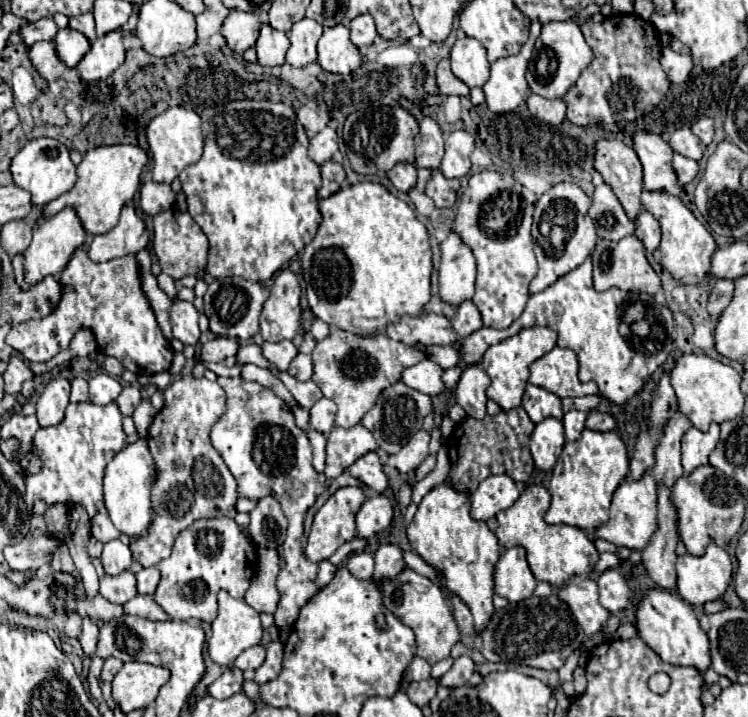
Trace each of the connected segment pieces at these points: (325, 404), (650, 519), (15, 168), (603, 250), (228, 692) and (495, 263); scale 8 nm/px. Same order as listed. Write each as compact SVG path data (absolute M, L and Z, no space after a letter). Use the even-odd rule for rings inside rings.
M320 398L310 408L312 428L320 430L322 434L328 434L334 428L334 422L336 422L336 402L332 402L332 398Z
M648 472L642 480L630 480L630 482L622 482L618 486L618 490L612 496L612 506L608 512L608 522L604 522L602 526L594 528L592 536L598 540L608 540L616 546L624 546L624 548L634 548L634 550L644 550L644 546L648 546L648 542L652 540L652 534L656 532L656 480L654 476Z
M36 138L24 144L10 166L14 182L32 194L32 204L48 204L76 184L76 166L70 160L68 148L54 138Z
M626 236L618 242L610 240L600 240L592 252L592 262L594 262L594 288L604 292L610 290L612 286L620 290L632 290L632 292L646 292L646 294L656 294L662 284L658 274L652 270L652 266L646 260L644 246L636 236Z
M228 668L210 688L208 688L208 694L222 700L222 698L230 698L232 694L240 692L242 690L242 684L244 684L244 676L238 668Z
M484 170L470 176L470 184L464 190L452 232L474 252L478 264L478 280L474 304L482 314L484 326L508 328L524 310L530 294L528 286L536 276L534 242L530 236L532 214L538 196L516 182L510 174L496 170Z

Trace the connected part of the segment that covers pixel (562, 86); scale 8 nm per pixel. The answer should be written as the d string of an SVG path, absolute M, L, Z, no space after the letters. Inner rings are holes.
M572 20L566 22L548 22L542 26L542 32L534 44L532 58L528 62L528 88L534 94L540 94L542 98L554 100L554 98L564 98L564 94L576 84L578 76L582 74L584 68L590 66L594 60L592 48L586 44L584 34L580 32L580 26Z

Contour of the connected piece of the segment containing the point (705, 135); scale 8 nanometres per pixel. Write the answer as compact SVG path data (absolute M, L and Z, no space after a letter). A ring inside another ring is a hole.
M700 118L700 120L692 126L692 132L694 132L704 144L710 144L712 138L714 138L714 122L712 122L712 118Z

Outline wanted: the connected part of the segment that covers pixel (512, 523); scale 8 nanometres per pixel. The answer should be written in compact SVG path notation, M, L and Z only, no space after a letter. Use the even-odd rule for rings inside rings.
M544 486L526 488L508 510L496 516L500 524L496 536L498 540L508 540L504 542L504 546L516 546L516 544L524 546L534 578L548 582L552 588L560 590L574 576L588 576L594 570L598 550L594 546L594 540L584 530L576 526L564 526L564 524L558 526L546 524L544 514L548 512L548 508L550 508L550 494Z

